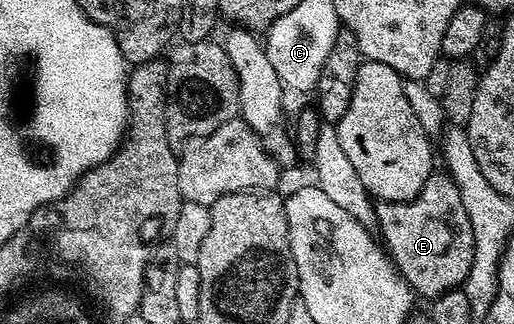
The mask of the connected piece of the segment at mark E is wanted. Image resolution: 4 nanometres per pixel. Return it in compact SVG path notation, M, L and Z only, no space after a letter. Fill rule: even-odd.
M434 173L423 185L423 189L413 199L407 201L384 201L376 204L377 231L383 240L384 250L387 252L396 272L408 283L409 288L418 296L426 295L429 301L448 291L456 291L462 286L471 271L473 241L471 223L467 212L460 201L459 186L448 173Z

